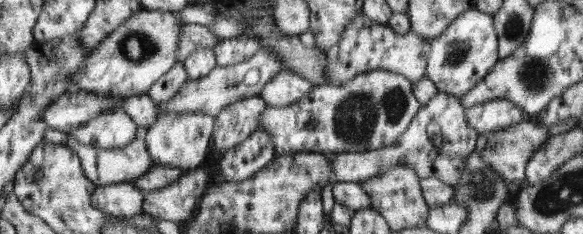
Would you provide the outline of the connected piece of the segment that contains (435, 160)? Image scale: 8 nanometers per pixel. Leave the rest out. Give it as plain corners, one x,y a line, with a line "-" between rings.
445,92
436,93
410,122
408,128
399,136
396,143
373,151
326,154
333,163
337,180
362,183
366,179
400,164
417,170
421,179
430,176
453,187
458,185
464,171
464,160
474,149
479,148
479,133
466,122
465,106
460,97

